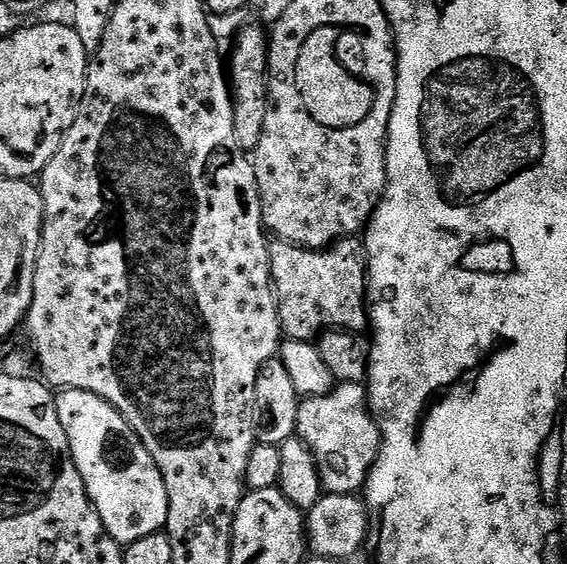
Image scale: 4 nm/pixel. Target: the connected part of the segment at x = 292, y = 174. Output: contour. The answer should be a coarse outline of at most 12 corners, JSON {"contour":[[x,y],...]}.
{"contour":[[269,57],[252,163],[267,233],[358,236],[386,192],[394,98],[324,126]]}

